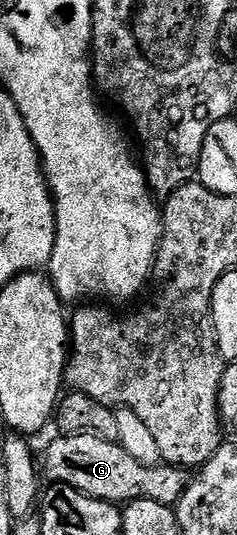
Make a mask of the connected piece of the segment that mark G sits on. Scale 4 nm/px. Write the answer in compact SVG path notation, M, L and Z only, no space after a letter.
M55 435L55 440L46 448L46 453L41 453L40 468L50 482L54 484L67 484L85 496L91 496L97 500L106 500L109 504L125 506L132 500L151 500L161 504L177 505L178 500L184 494L188 483L188 476L183 469L170 464L159 462L157 464L141 464L124 450L121 444L113 440L101 440L98 436L64 436Z

